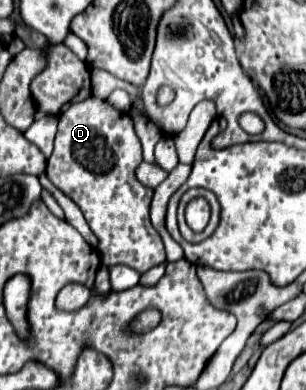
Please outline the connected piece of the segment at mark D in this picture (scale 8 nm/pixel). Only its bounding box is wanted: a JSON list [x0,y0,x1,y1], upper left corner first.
[46,96,166,272]

